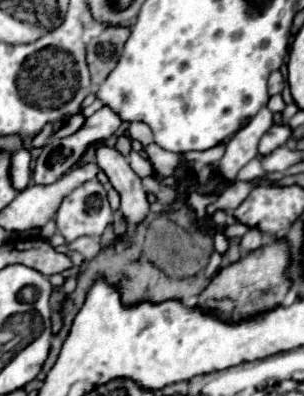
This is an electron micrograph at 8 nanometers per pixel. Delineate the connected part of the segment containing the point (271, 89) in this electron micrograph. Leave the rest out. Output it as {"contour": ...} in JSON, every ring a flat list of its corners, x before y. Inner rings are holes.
{"contour":[[273,71,268,79,268,94,273,96,281,91,283,91,283,75,281,75,281,71]]}

